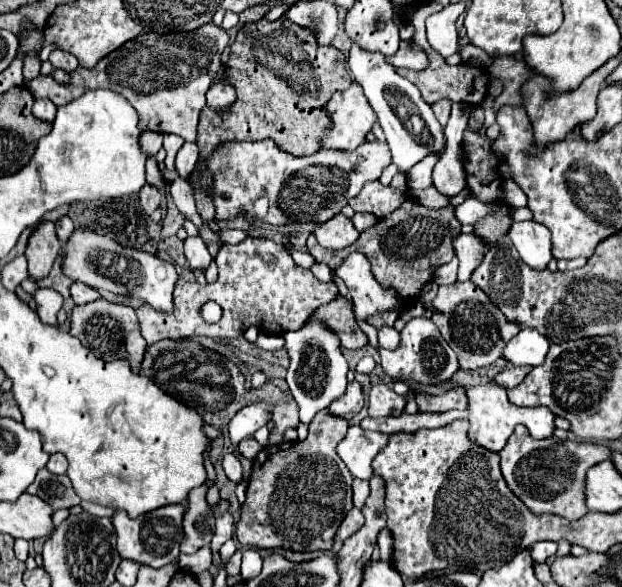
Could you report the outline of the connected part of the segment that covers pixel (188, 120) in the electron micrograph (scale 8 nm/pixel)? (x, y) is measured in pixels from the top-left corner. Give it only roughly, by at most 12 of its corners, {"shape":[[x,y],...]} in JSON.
{"shape":[[143,32],[69,84],[27,82],[57,106],[123,94],[143,132],[197,142],[229,34]]}

